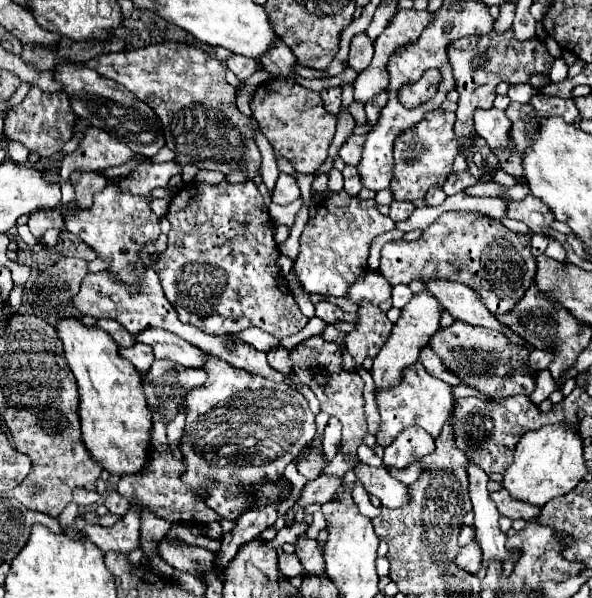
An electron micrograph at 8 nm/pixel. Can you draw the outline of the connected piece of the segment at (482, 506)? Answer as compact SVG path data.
M468 460L466 474L470 482L468 492L474 506L474 524L476 524L476 536L482 548L482 562L488 564L494 558L502 558L504 562L502 578L506 578L510 576L510 570L514 568L514 558L518 558L518 554L510 554L504 546L506 534L498 526L500 514L496 504L490 500L490 492L486 488L488 474L482 472L482 468L478 468L472 460Z

